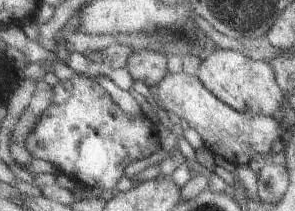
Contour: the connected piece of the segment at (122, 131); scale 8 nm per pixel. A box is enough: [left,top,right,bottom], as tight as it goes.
[26,74,160,190]

